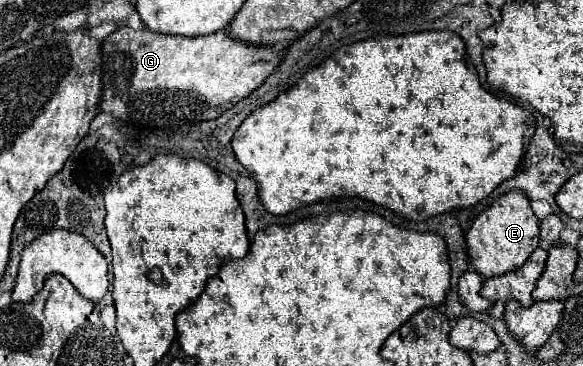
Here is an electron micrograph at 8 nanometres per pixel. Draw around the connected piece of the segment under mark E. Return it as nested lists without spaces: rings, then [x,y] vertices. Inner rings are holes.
[[[511,190],[499,196],[485,212],[481,212],[465,234],[467,256],[475,272],[483,278],[503,276],[525,264],[531,252],[539,246],[539,220],[535,218],[527,196],[521,190]]]

